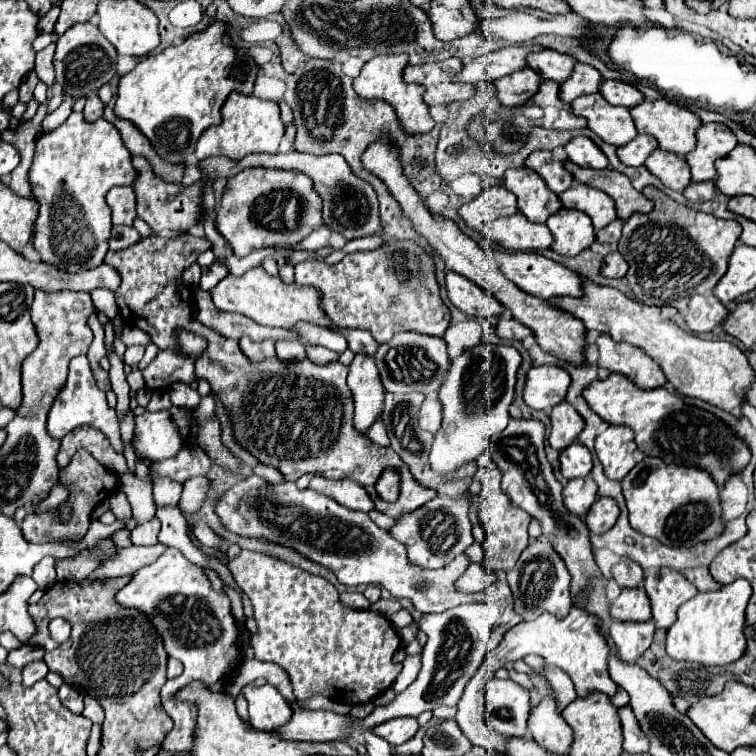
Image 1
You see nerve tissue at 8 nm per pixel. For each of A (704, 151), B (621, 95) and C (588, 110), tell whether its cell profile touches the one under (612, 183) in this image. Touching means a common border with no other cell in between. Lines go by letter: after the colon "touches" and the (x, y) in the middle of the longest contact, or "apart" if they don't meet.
A: apart
B: apart
C: apart

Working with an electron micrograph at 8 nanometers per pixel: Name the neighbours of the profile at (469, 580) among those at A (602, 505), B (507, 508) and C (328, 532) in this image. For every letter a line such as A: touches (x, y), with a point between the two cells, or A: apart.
A: apart
B: touches (488, 571)
C: touches (463, 590)

